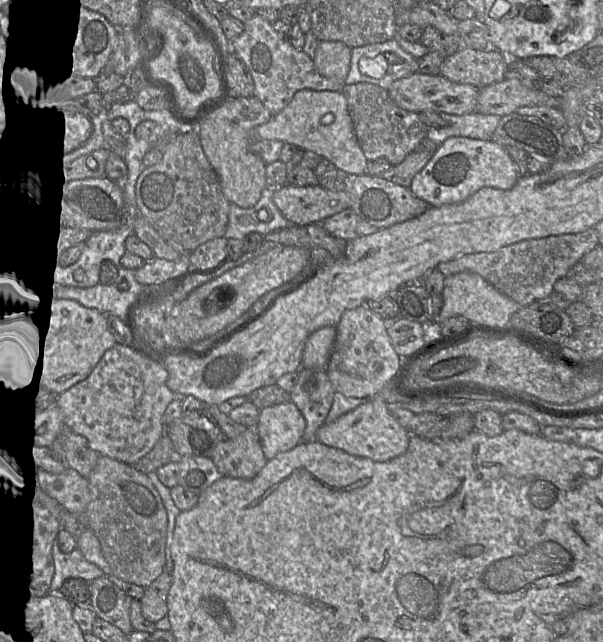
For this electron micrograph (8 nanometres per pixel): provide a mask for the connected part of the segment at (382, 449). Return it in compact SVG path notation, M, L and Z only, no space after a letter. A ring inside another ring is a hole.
M380 391L373 399L343 414L332 423L323 424L317 430L315 440L353 456L369 458L376 462L387 462L406 452L410 434L393 418Z

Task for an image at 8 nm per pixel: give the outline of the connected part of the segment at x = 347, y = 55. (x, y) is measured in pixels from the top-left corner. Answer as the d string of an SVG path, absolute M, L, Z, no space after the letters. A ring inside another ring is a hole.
M319 41L313 62L317 72L331 81L344 83L351 63L351 49L339 41Z

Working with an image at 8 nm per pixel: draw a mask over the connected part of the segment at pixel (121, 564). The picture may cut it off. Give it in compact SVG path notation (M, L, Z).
M104 455L99 456L97 464L88 476L87 480L89 484L90 501L86 510L82 515L73 515L67 510L63 509L60 513L60 529L64 528L72 535L77 537L83 527L88 527L93 531L100 542L103 556L111 568L111 574L128 583L142 586L143 588L148 587L164 571L165 566L165 545L167 540L168 515L161 496L145 473L138 471L133 465L123 463Z

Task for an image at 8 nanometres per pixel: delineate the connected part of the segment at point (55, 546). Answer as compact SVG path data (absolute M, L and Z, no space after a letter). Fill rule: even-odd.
M57 537L52 542L53 578L50 592L56 592L59 585L69 578L80 578L87 582L105 576L104 572L95 564L88 562L76 547L70 553L63 553Z

